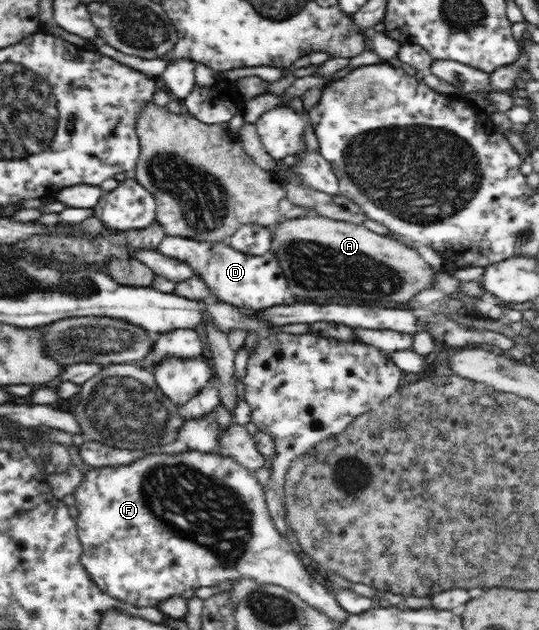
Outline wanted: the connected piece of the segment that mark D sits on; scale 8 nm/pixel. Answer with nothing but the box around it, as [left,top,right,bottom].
[158,235,288,311]

